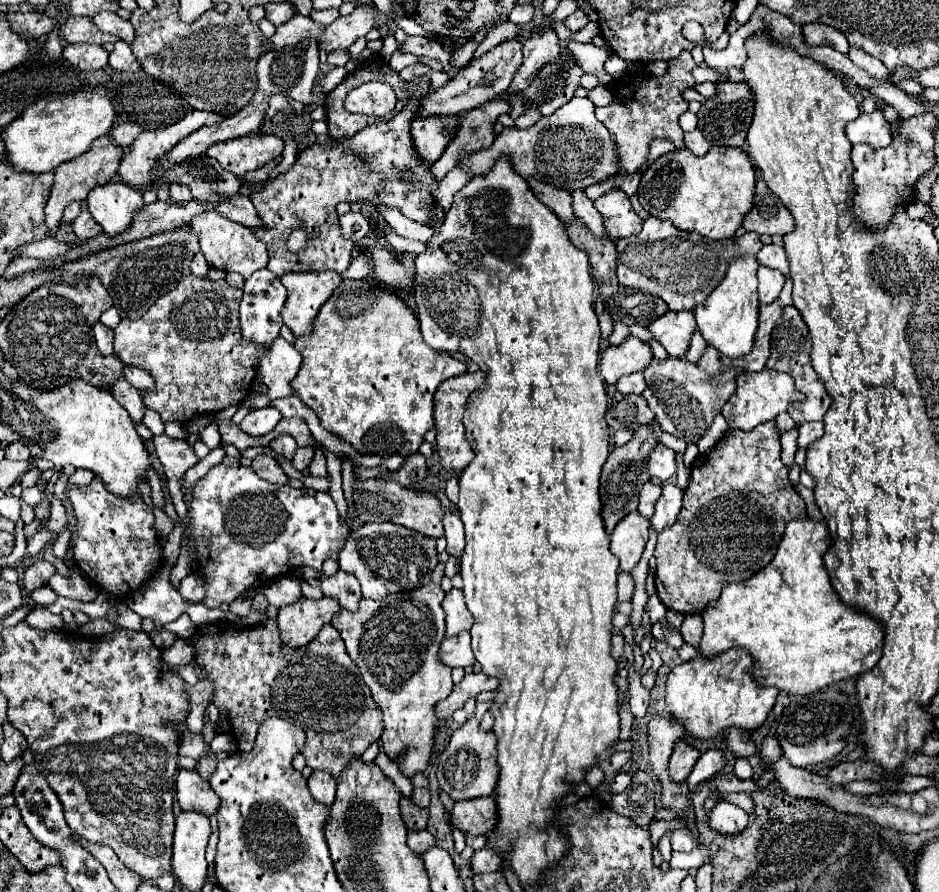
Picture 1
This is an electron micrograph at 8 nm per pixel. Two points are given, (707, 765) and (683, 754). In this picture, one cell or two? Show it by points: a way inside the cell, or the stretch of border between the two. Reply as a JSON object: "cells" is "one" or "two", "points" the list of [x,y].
{"cells":"two","points":[[685,783],[686,778],[688,778],[689,773],[692,773],[692,770],[694,769],[696,762],[700,759],[701,754]]}

